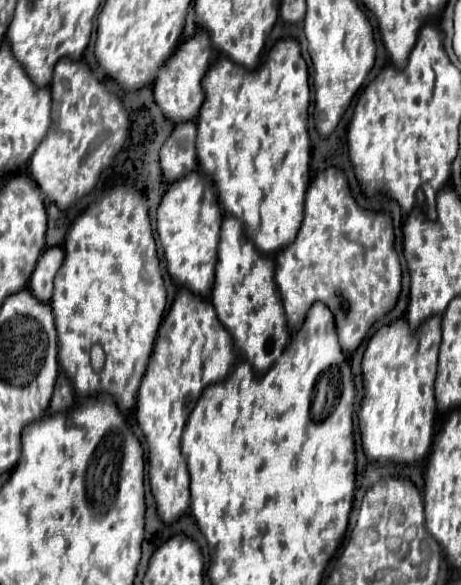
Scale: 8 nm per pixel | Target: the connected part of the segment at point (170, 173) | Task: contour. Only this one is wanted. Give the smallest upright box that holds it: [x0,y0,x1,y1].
[160,121,198,185]

